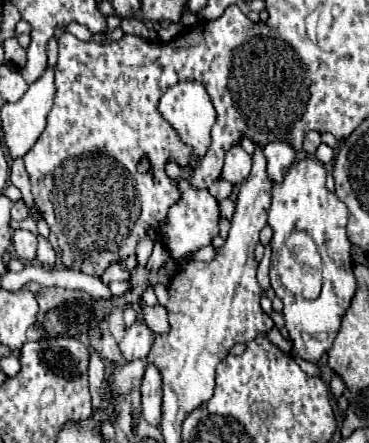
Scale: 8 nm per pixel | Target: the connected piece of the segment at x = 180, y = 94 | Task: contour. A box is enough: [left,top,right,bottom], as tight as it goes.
[159,82,215,156]

